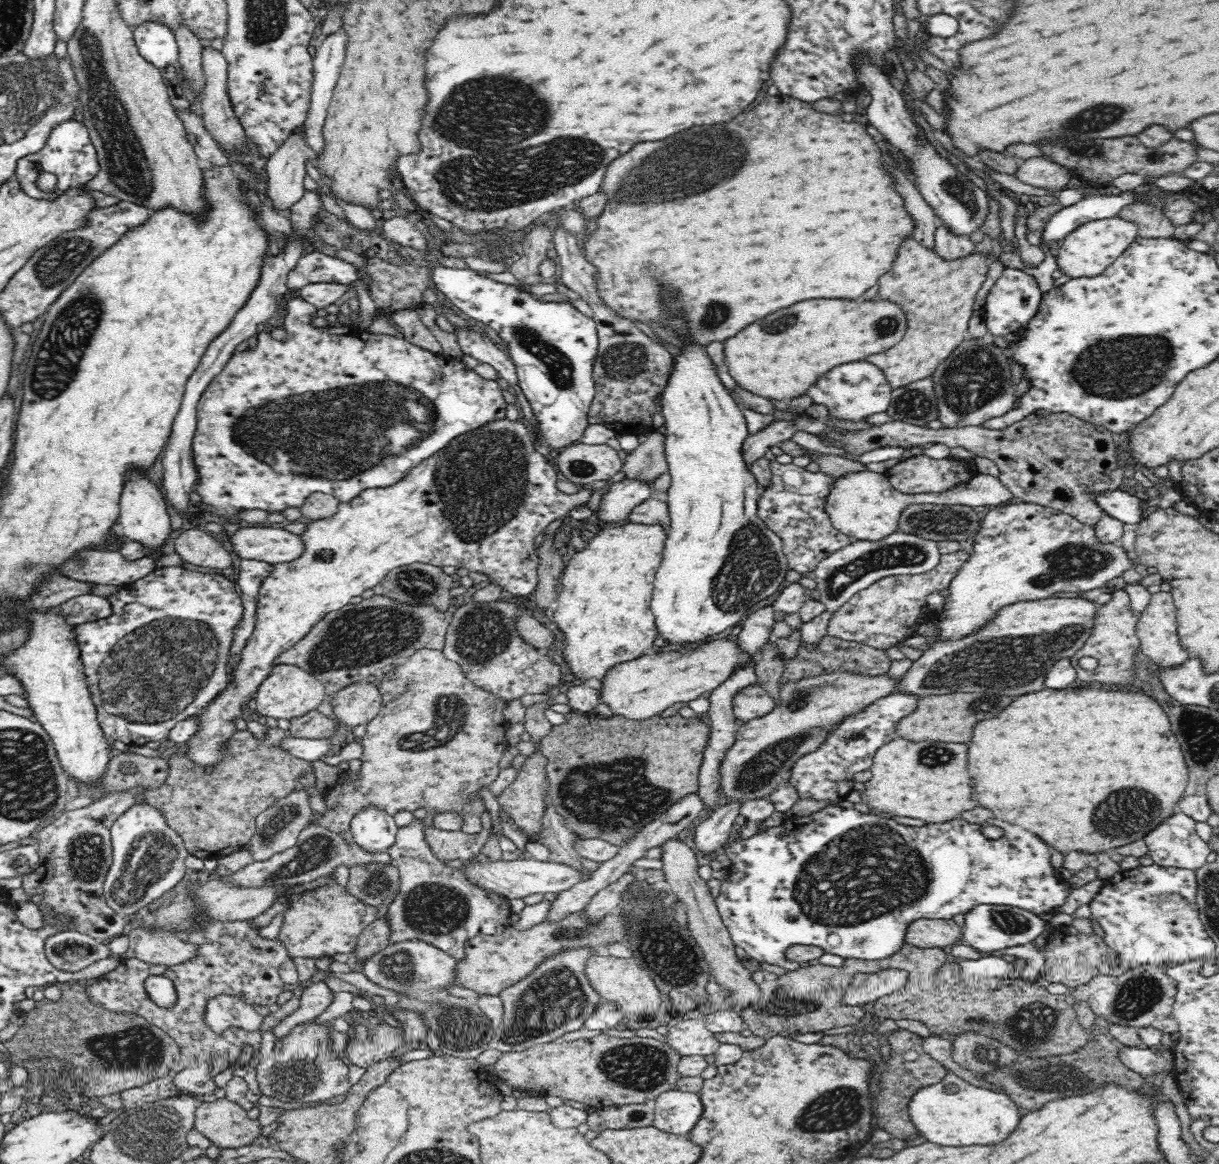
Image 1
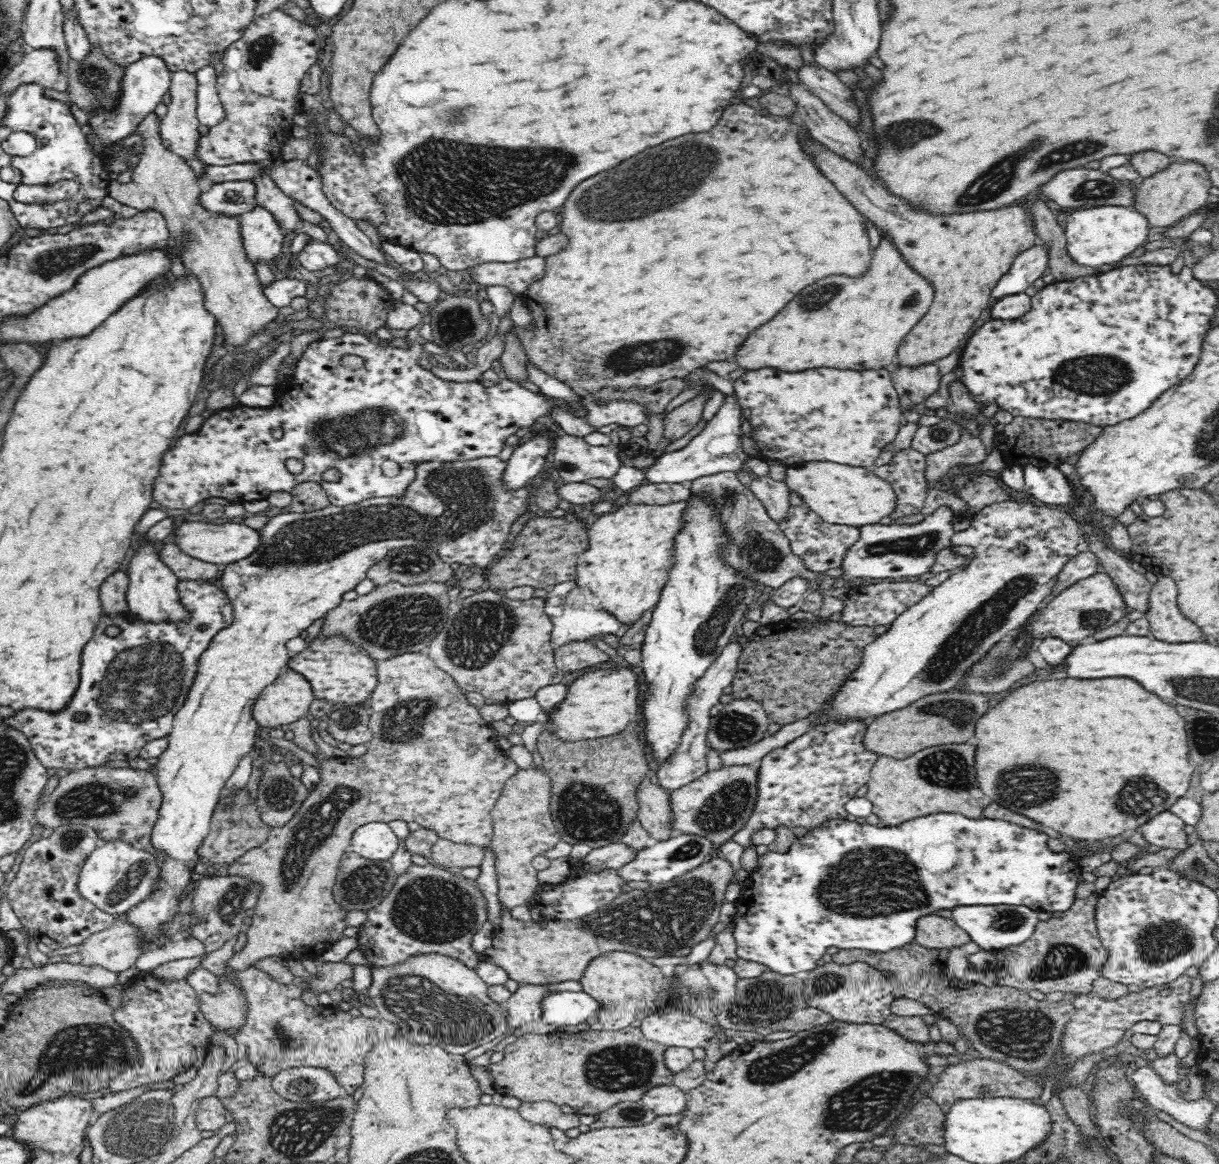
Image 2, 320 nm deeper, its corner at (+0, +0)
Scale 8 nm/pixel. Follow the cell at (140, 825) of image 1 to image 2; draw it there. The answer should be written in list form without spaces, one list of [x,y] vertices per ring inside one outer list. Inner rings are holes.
[[[110,841],[99,844],[86,858],[78,874],[77,890],[81,898],[92,902],[96,908],[107,914],[120,916],[134,905],[151,896],[155,880],[160,872],[158,855],[145,853],[141,846],[124,841]]]

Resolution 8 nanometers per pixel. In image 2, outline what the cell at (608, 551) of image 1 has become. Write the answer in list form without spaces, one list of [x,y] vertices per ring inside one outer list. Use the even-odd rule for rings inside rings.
[[[678,500],[666,504],[634,504],[627,502],[608,513],[595,516],[588,525],[590,548],[582,554],[582,560],[575,569],[578,570],[575,581],[578,586],[588,587],[598,598],[599,606],[613,614],[624,624],[636,622],[646,610],[658,604],[662,589],[669,579],[669,572],[675,565],[676,538],[685,525],[683,516],[690,501]]]

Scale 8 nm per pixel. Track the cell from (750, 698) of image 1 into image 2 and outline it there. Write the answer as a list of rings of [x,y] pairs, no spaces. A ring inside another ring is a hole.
[[[733,699],[725,704],[722,710],[711,716],[708,724],[707,744],[714,751],[724,752],[725,750],[736,750],[760,742],[767,736],[768,717],[766,711],[759,702],[753,700]]]

